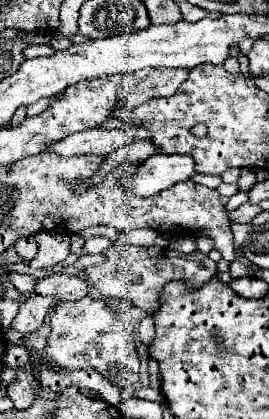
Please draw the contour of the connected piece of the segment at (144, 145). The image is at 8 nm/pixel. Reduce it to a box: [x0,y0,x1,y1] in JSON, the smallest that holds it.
[101,140,159,170]

